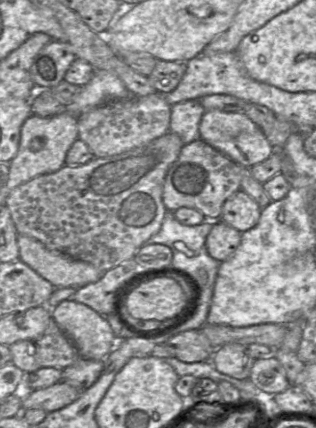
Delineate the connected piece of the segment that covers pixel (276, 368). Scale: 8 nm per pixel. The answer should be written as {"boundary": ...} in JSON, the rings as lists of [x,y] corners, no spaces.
{"boundary":[[[274,354],[256,359],[249,379],[256,387],[268,394],[281,393],[290,386],[286,372]]]}

